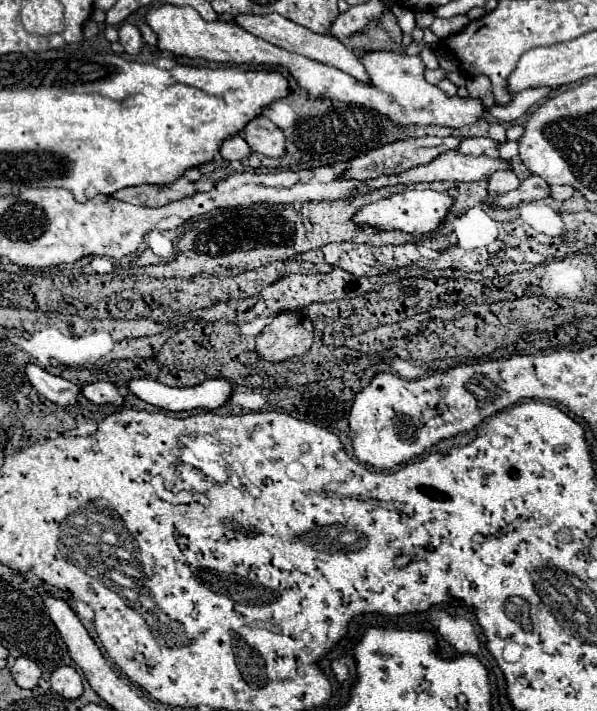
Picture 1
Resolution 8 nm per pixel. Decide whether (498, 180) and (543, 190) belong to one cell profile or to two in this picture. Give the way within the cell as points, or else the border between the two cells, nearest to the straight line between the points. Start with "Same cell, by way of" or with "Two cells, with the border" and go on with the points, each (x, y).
Two cells, with the border (491, 197), (501, 196), (507, 194), (508, 192), (511, 192), (512, 190), (516, 190), (516, 188), (520, 187), (521, 183)

